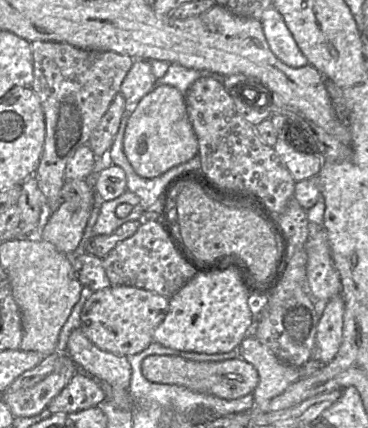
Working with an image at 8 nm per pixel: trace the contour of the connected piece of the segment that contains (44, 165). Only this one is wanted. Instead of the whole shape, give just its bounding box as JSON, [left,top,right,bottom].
[31,41,133,216]

